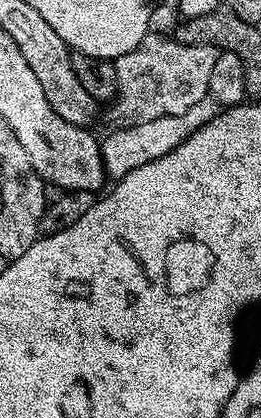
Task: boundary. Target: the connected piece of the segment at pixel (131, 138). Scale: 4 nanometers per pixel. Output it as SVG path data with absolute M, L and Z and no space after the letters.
M210 98L197 101L197 105L192 105L190 109L185 109L185 113L177 113L173 117L157 117L157 121L145 121L145 125L133 125L132 127L115 127L112 135L102 140L103 148L103 169L108 176L112 175L112 180L118 181L125 177L133 169L138 169L141 165L149 165L149 161L157 161L157 157L165 157L185 137L189 137L201 125L208 123L217 113L217 107Z

